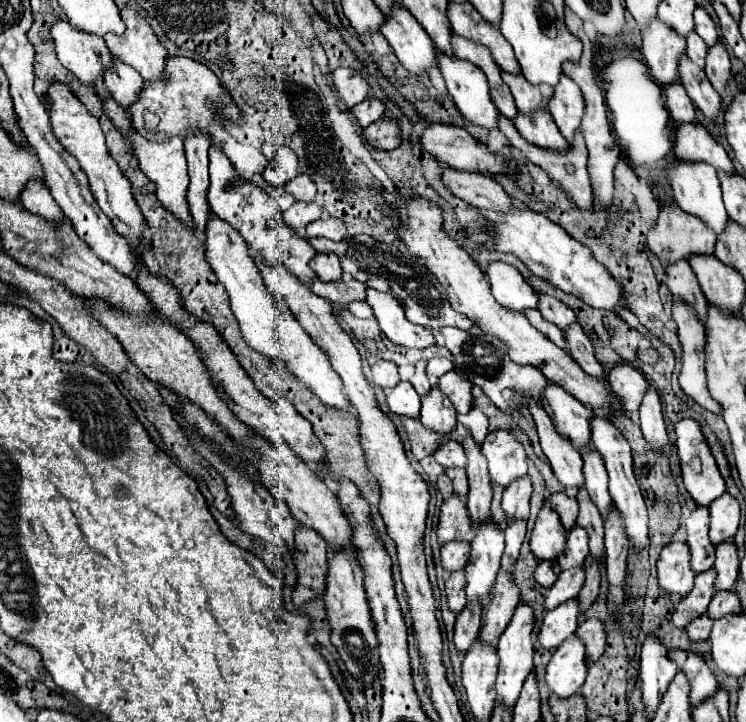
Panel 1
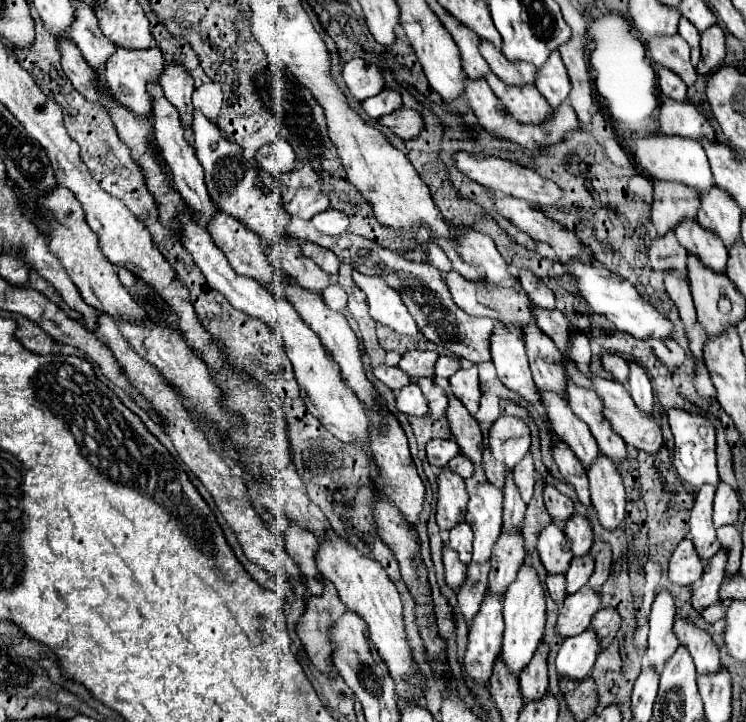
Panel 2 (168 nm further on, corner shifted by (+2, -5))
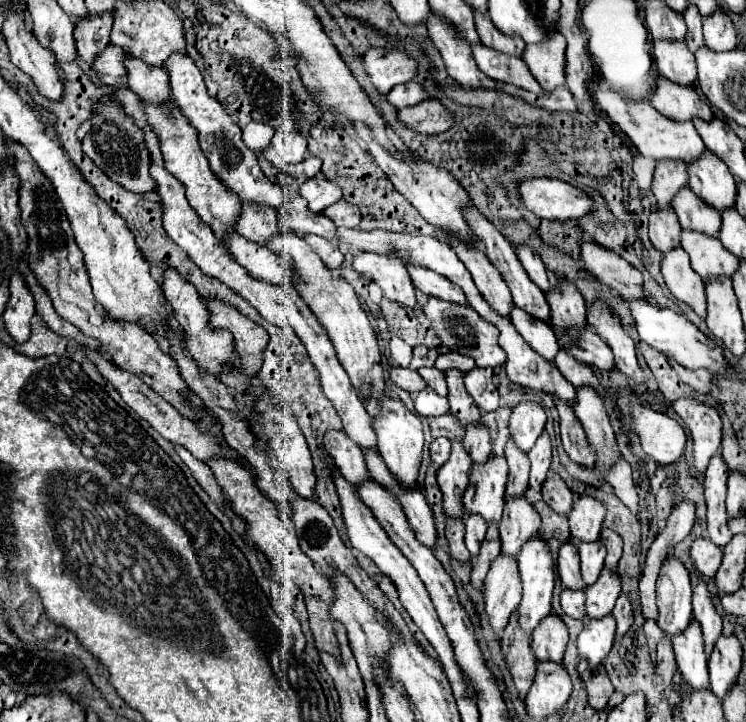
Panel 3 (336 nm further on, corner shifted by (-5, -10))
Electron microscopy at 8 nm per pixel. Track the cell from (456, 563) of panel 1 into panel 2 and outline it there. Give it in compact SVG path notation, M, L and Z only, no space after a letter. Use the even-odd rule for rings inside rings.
M467 522L455 526L449 534L449 546L459 552L459 560L465 564L471 562L471 542L471 526L467 526Z

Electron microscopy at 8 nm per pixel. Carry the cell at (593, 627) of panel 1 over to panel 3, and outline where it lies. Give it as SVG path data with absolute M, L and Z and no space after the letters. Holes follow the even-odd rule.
M624 593L618 597L616 607L612 609L610 615L614 615L614 619L616 619L616 639L622 639L622 635L626 635L626 631L634 623L632 605L630 605L630 599L626 599Z

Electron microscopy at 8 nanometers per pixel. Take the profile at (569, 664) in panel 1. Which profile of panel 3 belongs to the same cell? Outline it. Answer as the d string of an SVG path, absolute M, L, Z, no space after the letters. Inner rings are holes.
M608 615L604 619L590 621L578 635L576 639L578 655L586 659L592 669L598 667L610 653L610 647L614 643L614 629L616 629L614 619Z

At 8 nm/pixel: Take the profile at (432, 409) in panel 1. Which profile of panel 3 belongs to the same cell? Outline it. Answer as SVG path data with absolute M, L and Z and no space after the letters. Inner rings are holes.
M422 367L422 369L418 369L418 373L422 375L422 379L424 379L440 397L446 397L446 395L448 395L446 379L444 379L444 373L442 373L442 371L438 371L436 367Z

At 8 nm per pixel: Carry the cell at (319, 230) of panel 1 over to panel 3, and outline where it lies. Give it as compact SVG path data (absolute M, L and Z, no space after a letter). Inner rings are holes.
M340 199L338 203L326 207L324 215L326 215L328 219L332 219L338 227L354 229L354 227L358 227L358 223L360 223L360 211L358 211L358 207L346 203L344 199Z

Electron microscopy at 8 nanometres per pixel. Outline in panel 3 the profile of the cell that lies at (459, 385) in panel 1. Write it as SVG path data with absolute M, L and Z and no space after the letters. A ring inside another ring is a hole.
M474 367L464 375L464 385L468 395L476 401L476 405L482 411L494 411L498 409L498 389L494 383L494 371L492 369L480 369Z

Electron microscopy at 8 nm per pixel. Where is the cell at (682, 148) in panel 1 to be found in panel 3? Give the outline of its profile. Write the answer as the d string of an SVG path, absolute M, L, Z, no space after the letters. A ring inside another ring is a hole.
M658 79L650 97L654 109L672 121L702 119L710 123L714 119L710 107L700 99L692 87L678 87L668 79Z

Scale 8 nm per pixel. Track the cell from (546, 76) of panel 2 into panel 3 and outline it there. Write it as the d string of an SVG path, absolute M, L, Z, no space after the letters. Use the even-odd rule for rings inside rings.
M554 35L542 43L542 47L526 49L526 65L534 79L542 85L544 91L554 91L556 87L566 85L566 39L562 35Z

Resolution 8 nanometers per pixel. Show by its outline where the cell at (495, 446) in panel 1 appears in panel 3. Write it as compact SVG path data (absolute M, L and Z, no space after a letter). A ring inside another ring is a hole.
M530 401L518 403L512 409L512 417L508 425L516 447L528 453L534 447L540 433L544 431L544 423L546 423L546 413L538 403L530 403Z

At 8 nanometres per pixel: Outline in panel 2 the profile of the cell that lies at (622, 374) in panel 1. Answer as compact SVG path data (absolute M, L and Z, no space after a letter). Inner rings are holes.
M601 350L601 352L599 352L599 358L601 358L601 366L603 366L603 370L611 372L611 374L615 376L617 382L627 384L629 366L627 366L627 360L625 360L625 358L621 358L619 354L607 352L607 350Z

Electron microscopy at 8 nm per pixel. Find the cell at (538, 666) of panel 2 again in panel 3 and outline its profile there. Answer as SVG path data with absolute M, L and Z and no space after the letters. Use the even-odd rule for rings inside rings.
M550 613L542 623L540 629L532 635L532 651L536 661L554 661L562 663L562 655L568 643L568 631L560 617Z

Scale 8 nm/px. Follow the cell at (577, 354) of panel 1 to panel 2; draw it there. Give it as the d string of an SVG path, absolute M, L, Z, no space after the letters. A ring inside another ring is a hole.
M531 306L531 310L535 310L535 324L557 344L561 352L567 350L571 342L571 332L565 316L559 310L543 310L537 306Z

